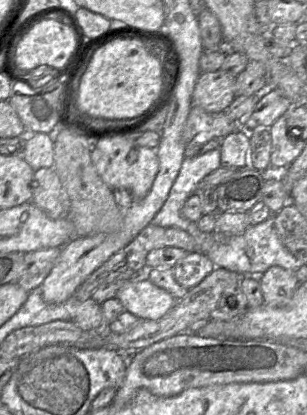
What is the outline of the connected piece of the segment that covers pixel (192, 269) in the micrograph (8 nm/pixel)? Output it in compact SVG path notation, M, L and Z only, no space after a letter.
M189 252L173 267L176 281L187 290L199 284L215 268L209 257L201 252Z

